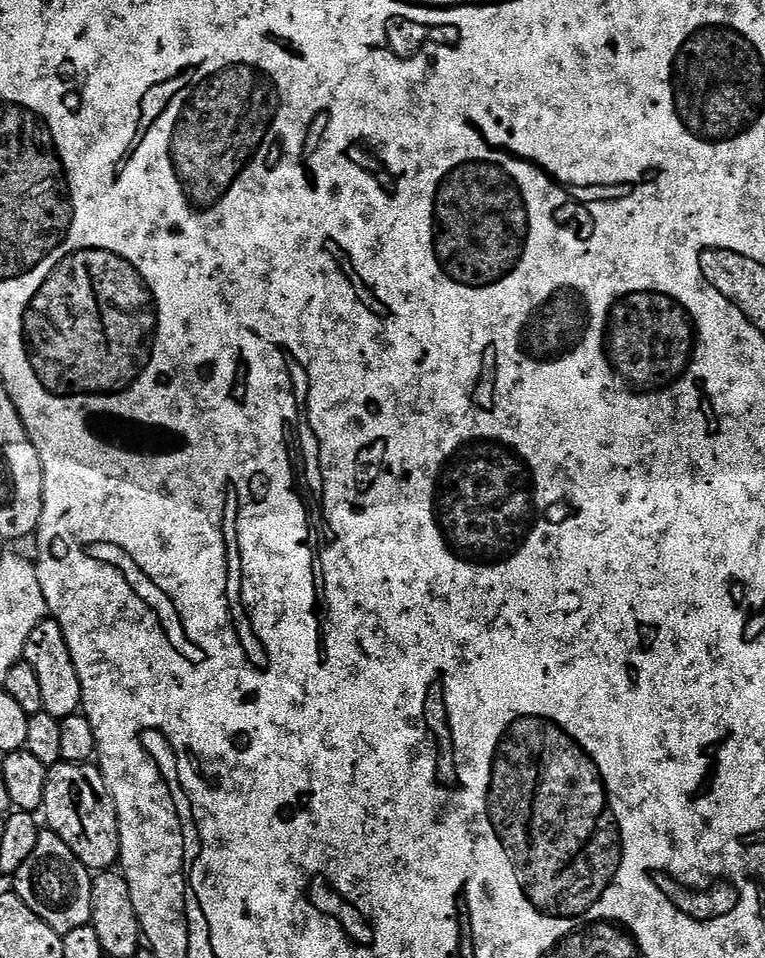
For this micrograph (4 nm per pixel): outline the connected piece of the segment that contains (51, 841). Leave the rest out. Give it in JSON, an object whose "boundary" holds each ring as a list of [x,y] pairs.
{"boundary":[[[44,830],[41,831],[38,846],[34,846],[30,858],[26,858],[26,862],[22,862],[22,866],[14,874],[14,891],[22,898],[22,902],[26,902],[26,906],[30,906],[30,910],[34,910],[34,914],[38,914],[38,918],[45,920],[54,931],[63,934],[70,930],[78,930],[78,926],[91,924],[92,878],[93,873],[73,854],[70,846],[66,846],[66,842],[62,842],[62,838],[58,838],[56,832]]]}

